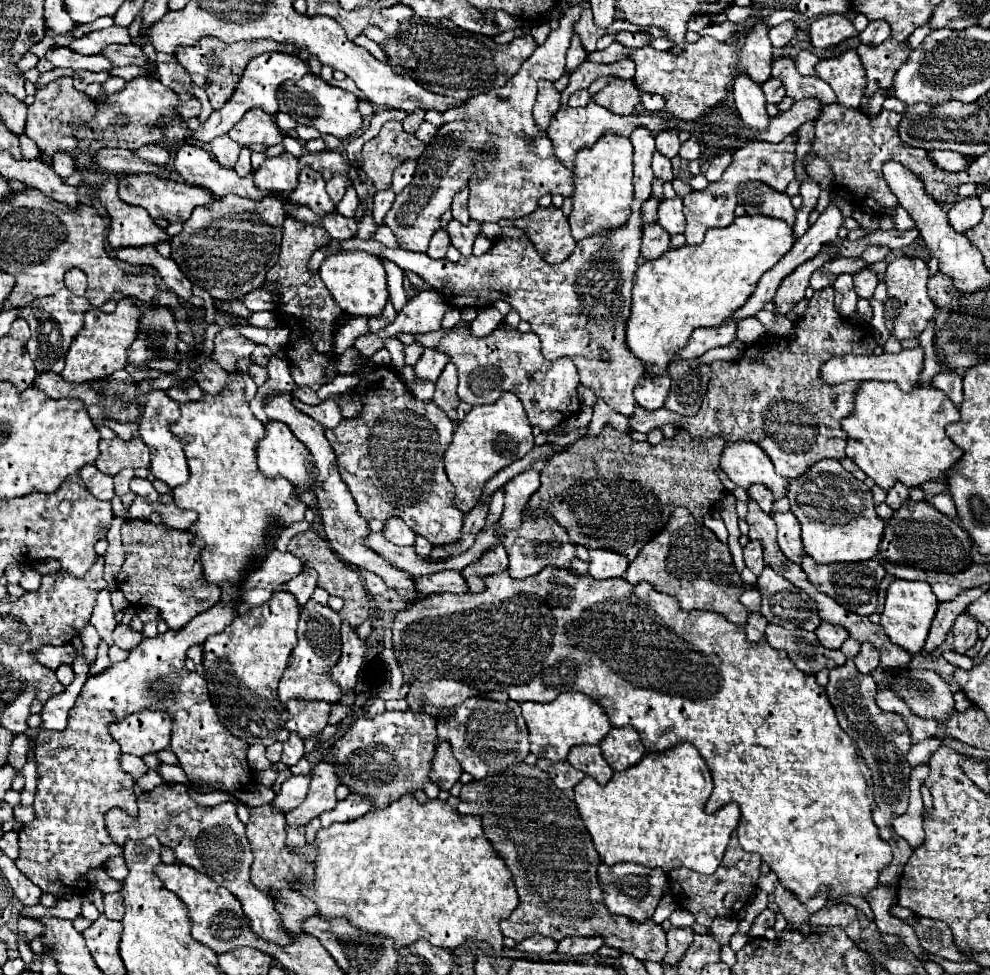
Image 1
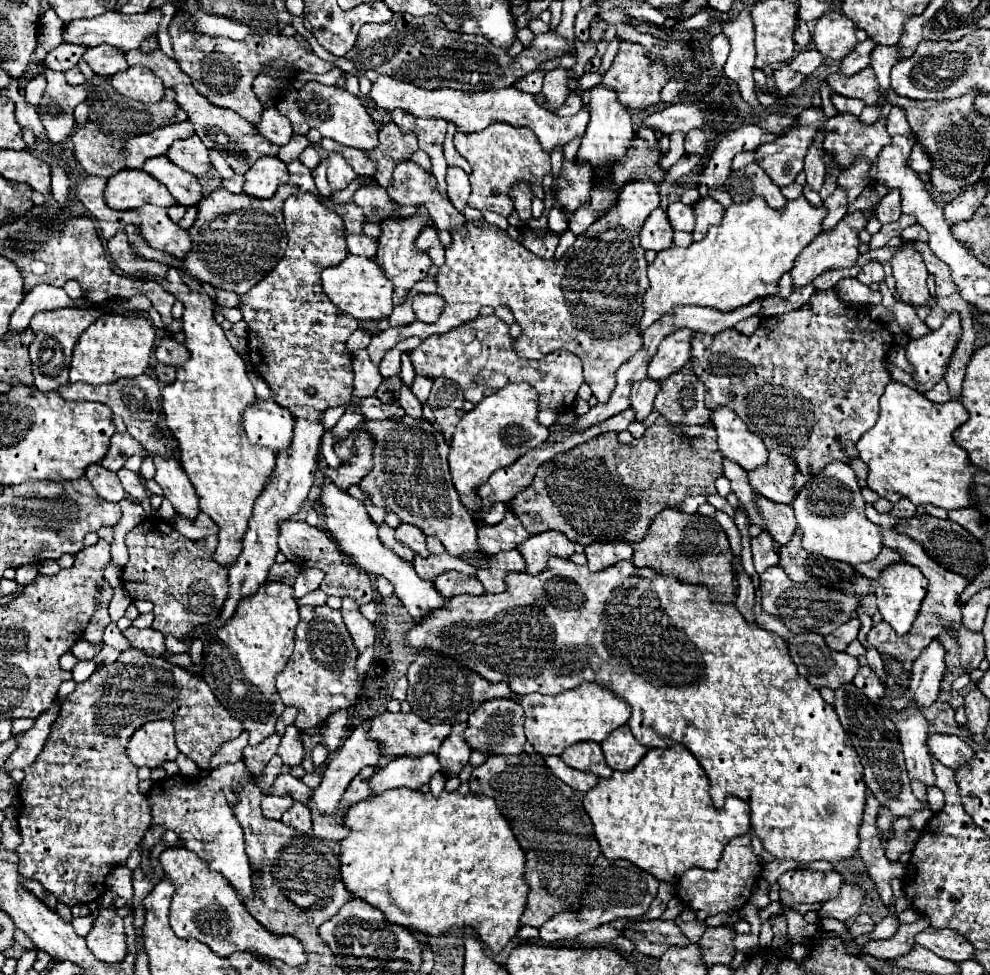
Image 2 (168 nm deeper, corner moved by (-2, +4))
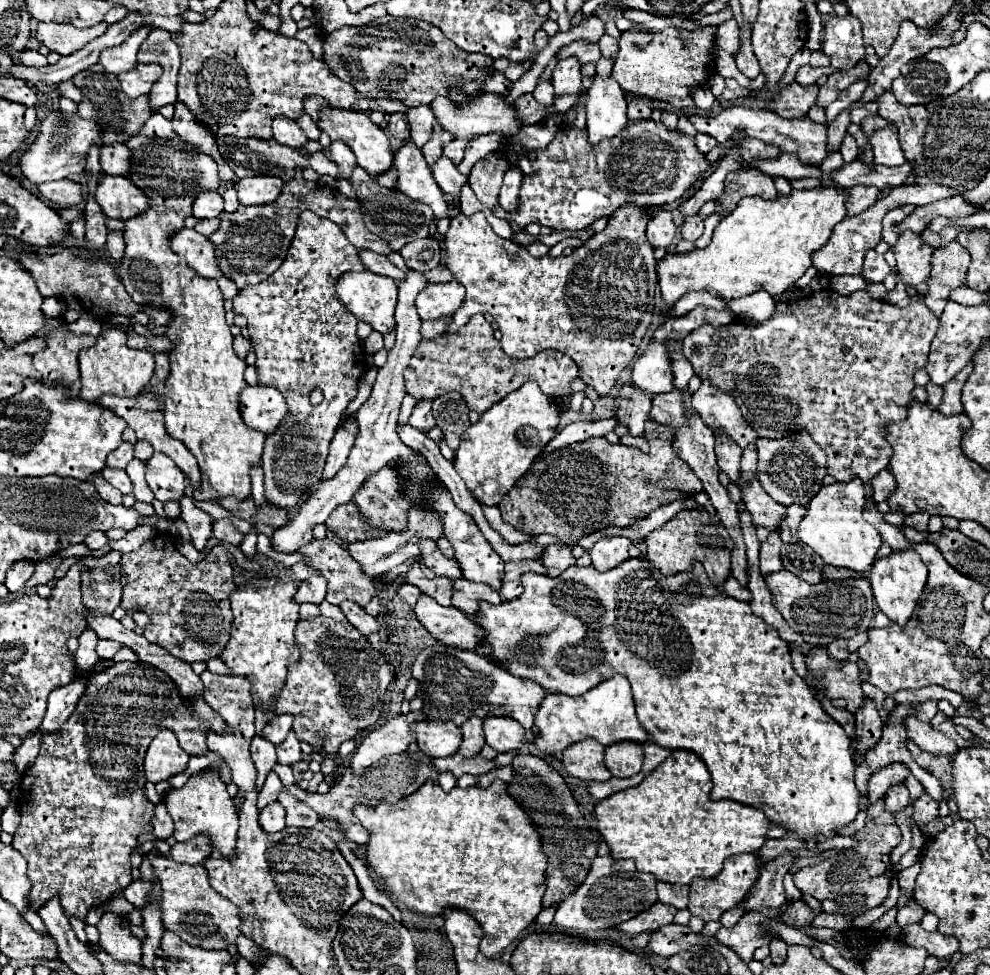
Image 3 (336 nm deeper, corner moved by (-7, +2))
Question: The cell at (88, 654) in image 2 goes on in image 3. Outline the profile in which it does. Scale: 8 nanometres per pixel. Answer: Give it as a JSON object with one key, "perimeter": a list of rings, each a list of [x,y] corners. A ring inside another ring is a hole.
{"perimeter":[[[99,640],[97,642],[97,656],[99,658],[113,658],[115,656],[115,652],[119,650],[119,642],[113,642],[113,640]]]}

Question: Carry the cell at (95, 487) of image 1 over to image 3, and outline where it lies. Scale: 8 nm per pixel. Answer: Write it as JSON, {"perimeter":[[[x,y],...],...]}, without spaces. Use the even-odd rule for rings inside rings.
{"perimeter":[[[95,474],[93,484],[95,484],[99,496],[101,496],[105,502],[109,502],[109,504],[121,504],[123,494],[121,494],[117,488],[113,488],[109,482],[105,482],[105,478],[101,478],[101,474]]]}

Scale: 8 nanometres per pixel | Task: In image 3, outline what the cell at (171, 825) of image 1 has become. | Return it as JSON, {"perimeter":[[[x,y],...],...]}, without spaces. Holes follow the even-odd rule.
{"perimeter":[[[217,772],[209,774],[193,774],[181,788],[173,788],[163,796],[167,812],[175,822],[173,838],[177,842],[185,842],[197,834],[205,834],[213,842],[211,852],[223,854],[223,858],[235,858],[235,836],[237,836],[237,814],[231,796],[225,790],[225,782]]]}

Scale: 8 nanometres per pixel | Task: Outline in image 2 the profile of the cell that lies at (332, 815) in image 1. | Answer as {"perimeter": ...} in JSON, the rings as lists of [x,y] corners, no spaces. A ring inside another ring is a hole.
{"perimeter":[[[436,754],[428,756],[400,756],[386,764],[376,776],[370,778],[370,786],[374,790],[374,796],[378,796],[384,790],[392,788],[412,788],[418,790],[422,784],[428,784],[430,778],[440,772],[442,766],[438,762]]]}

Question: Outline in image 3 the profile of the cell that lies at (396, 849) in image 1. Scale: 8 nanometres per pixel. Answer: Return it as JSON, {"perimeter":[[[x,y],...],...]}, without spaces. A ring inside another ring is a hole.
{"perimeter":[[[431,780],[425,782],[409,798],[395,804],[381,802],[377,806],[357,804],[355,818],[367,828],[367,866],[383,880],[385,888],[409,910],[439,916],[449,908],[471,914],[483,928],[485,939],[480,950],[487,956],[499,956],[541,912],[541,898],[545,892],[545,864],[539,834],[527,814],[507,794],[507,786],[495,780],[487,788],[459,788],[443,792]]]}

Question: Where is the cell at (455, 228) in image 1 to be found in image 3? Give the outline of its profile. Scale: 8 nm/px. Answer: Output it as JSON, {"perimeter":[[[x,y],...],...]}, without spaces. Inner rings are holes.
{"perimeter":[[[411,140],[397,150],[395,170],[397,170],[395,192],[403,192],[411,200],[427,204],[437,220],[451,218],[451,214],[457,210],[457,206],[445,198],[441,186],[437,186],[429,164],[425,162],[421,150]]]}

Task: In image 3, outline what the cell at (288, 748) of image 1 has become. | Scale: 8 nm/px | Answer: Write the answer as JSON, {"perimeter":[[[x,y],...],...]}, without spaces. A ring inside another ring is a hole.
{"perimeter":[[[291,730],[289,736],[285,738],[285,742],[277,746],[277,762],[279,764],[295,764],[301,760],[301,756],[303,756],[303,752],[301,752],[299,740],[295,738],[295,734]]]}

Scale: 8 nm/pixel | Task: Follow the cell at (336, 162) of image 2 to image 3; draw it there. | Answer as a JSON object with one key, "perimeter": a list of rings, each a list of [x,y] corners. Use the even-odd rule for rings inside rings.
{"perimeter":[[[331,142],[329,154],[331,154],[331,160],[337,164],[341,178],[349,180],[351,174],[353,174],[353,170],[357,168],[355,154],[351,152],[351,148],[347,144],[343,144],[343,142]]]}

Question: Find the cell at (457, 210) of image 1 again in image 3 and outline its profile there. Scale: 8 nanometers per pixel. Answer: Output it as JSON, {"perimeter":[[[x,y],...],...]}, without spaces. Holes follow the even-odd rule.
{"perimeter":[[[441,156],[431,166],[431,172],[433,172],[433,178],[437,180],[437,184],[445,190],[445,194],[449,194],[451,198],[459,198],[461,186],[467,182],[467,178],[457,170],[457,166],[449,158]]]}

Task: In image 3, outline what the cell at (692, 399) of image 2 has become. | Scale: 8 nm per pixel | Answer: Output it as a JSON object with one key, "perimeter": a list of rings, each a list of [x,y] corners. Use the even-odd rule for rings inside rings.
{"perimeter":[[[671,390],[667,394],[655,394],[653,396],[653,408],[651,408],[651,418],[659,424],[665,424],[669,426],[669,430],[673,430],[675,434],[675,440],[673,440],[673,446],[675,446],[675,452],[681,460],[685,460],[691,470],[701,478],[703,486],[705,486],[705,492],[709,494],[711,498],[711,504],[715,506],[721,522],[725,524],[731,540],[733,540],[733,554],[731,554],[731,576],[739,580],[741,586],[747,586],[749,582],[749,576],[747,576],[747,556],[745,556],[745,542],[743,542],[743,534],[741,534],[741,528],[739,528],[739,512],[737,512],[737,504],[731,502],[727,490],[721,486],[717,474],[719,474],[719,466],[715,462],[715,436],[713,436],[713,430],[701,420],[699,414],[693,414],[693,408],[691,408],[691,392],[689,390]]]}

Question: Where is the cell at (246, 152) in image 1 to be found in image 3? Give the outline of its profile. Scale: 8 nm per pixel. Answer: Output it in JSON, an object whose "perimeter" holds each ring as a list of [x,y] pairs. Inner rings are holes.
{"perimeter":[[[229,186],[229,188],[223,192],[223,200],[225,200],[225,210],[227,210],[227,212],[235,212],[235,210],[239,208],[239,198],[237,198],[235,186]]]}

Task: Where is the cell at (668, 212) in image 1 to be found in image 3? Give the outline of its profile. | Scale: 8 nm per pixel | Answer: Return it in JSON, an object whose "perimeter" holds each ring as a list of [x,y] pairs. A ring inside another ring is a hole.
{"perimeter":[[[693,214],[689,218],[685,218],[683,226],[681,226],[681,236],[685,240],[697,240],[703,234],[703,218],[699,214]]]}

